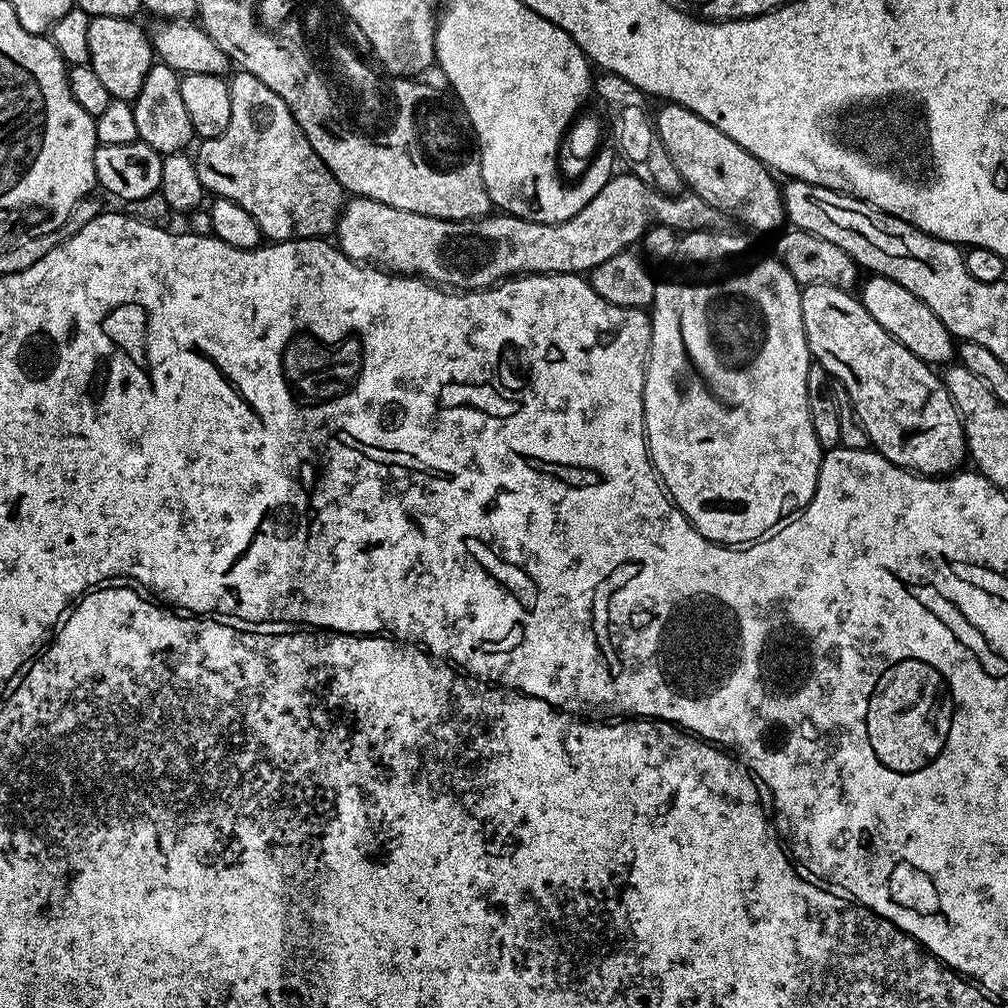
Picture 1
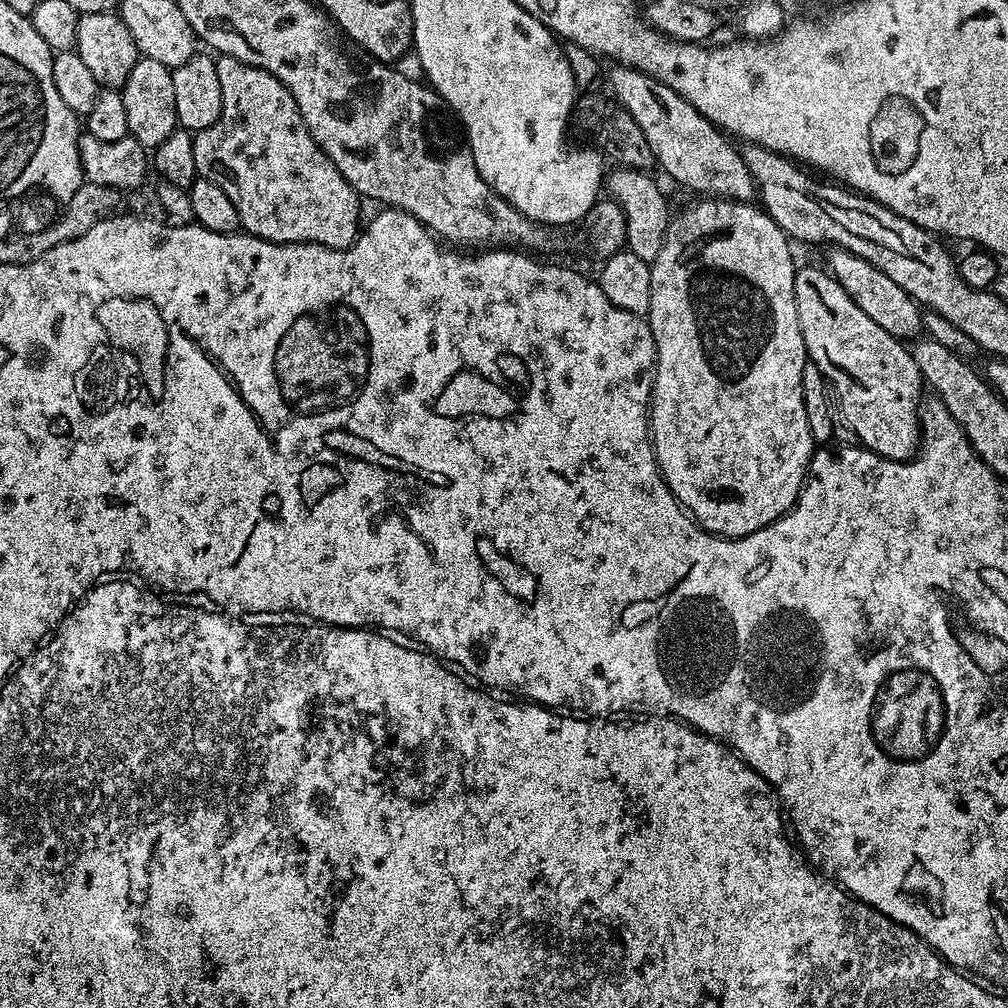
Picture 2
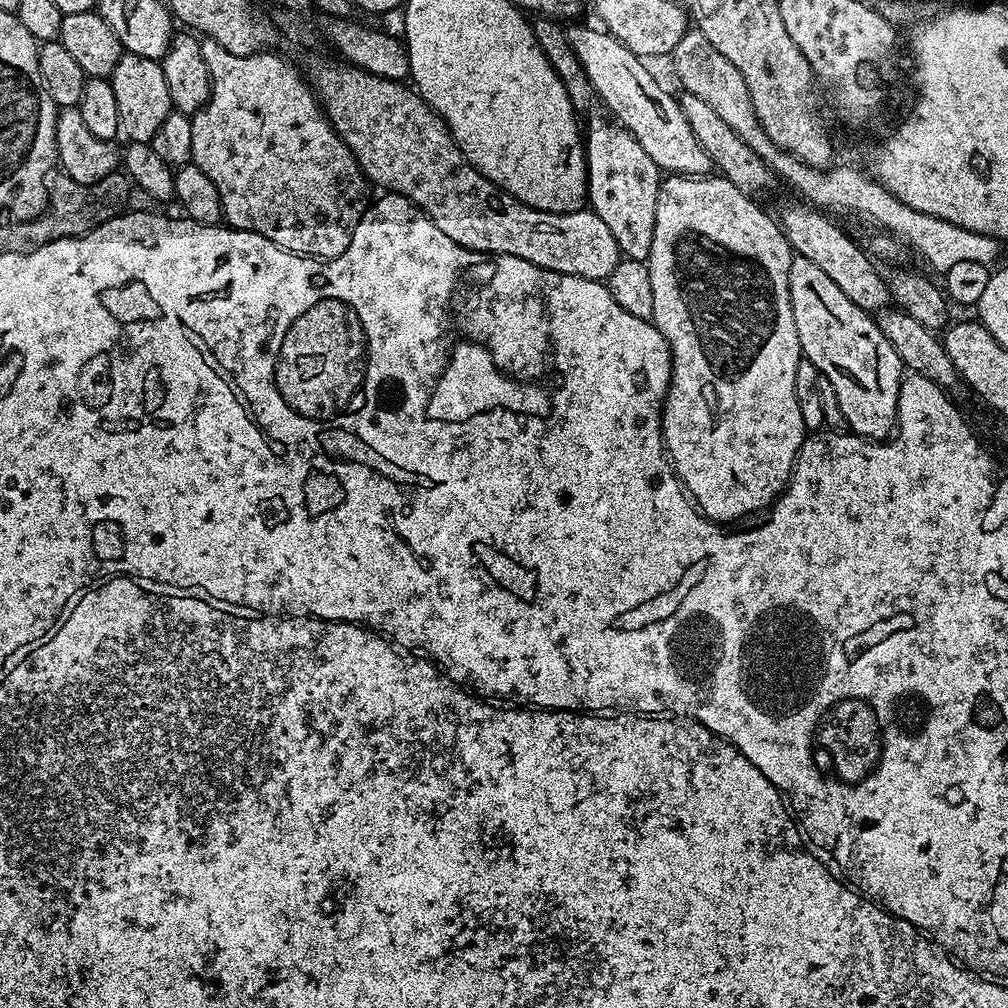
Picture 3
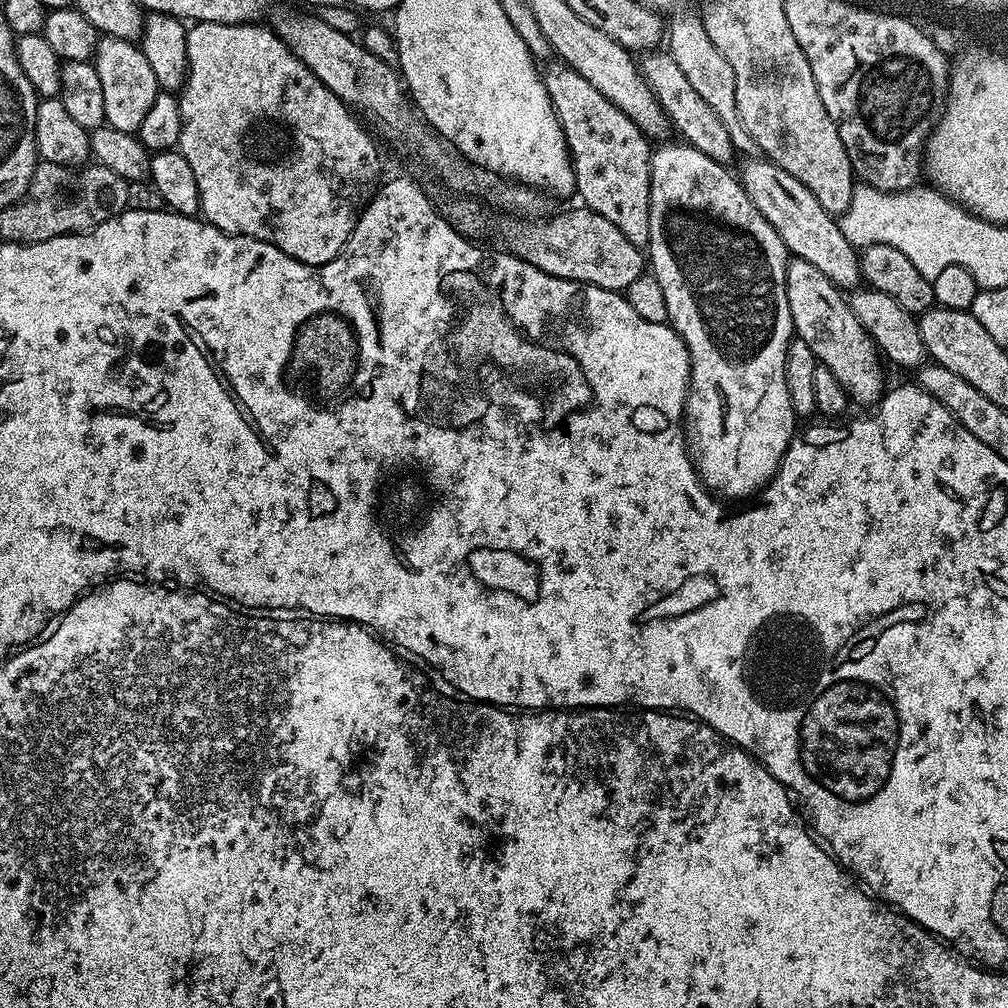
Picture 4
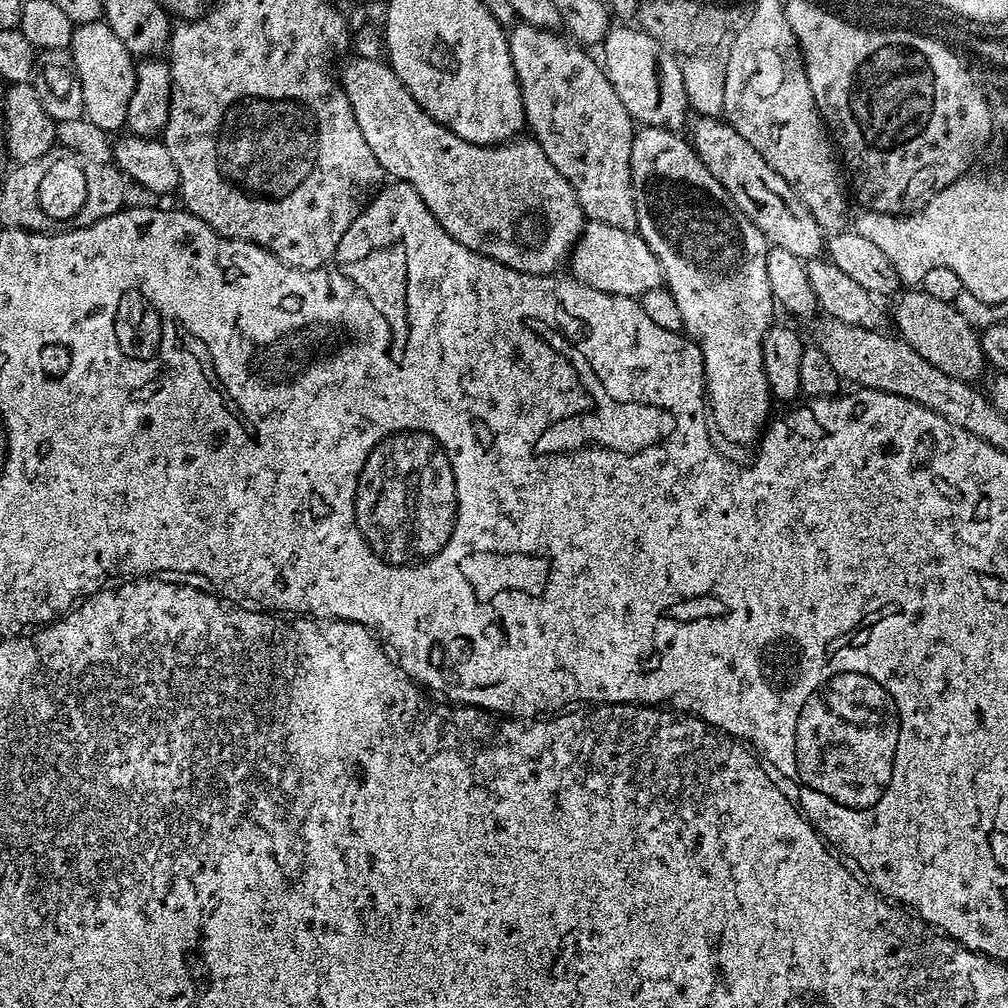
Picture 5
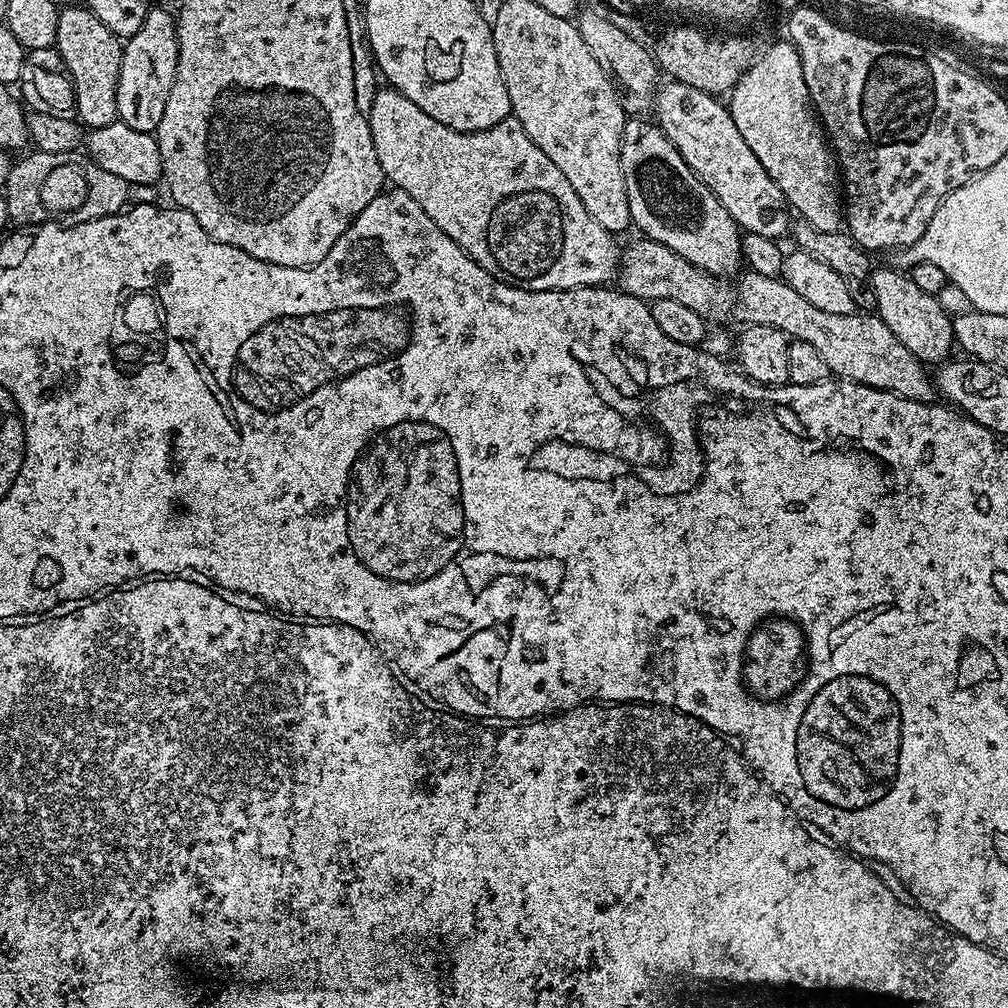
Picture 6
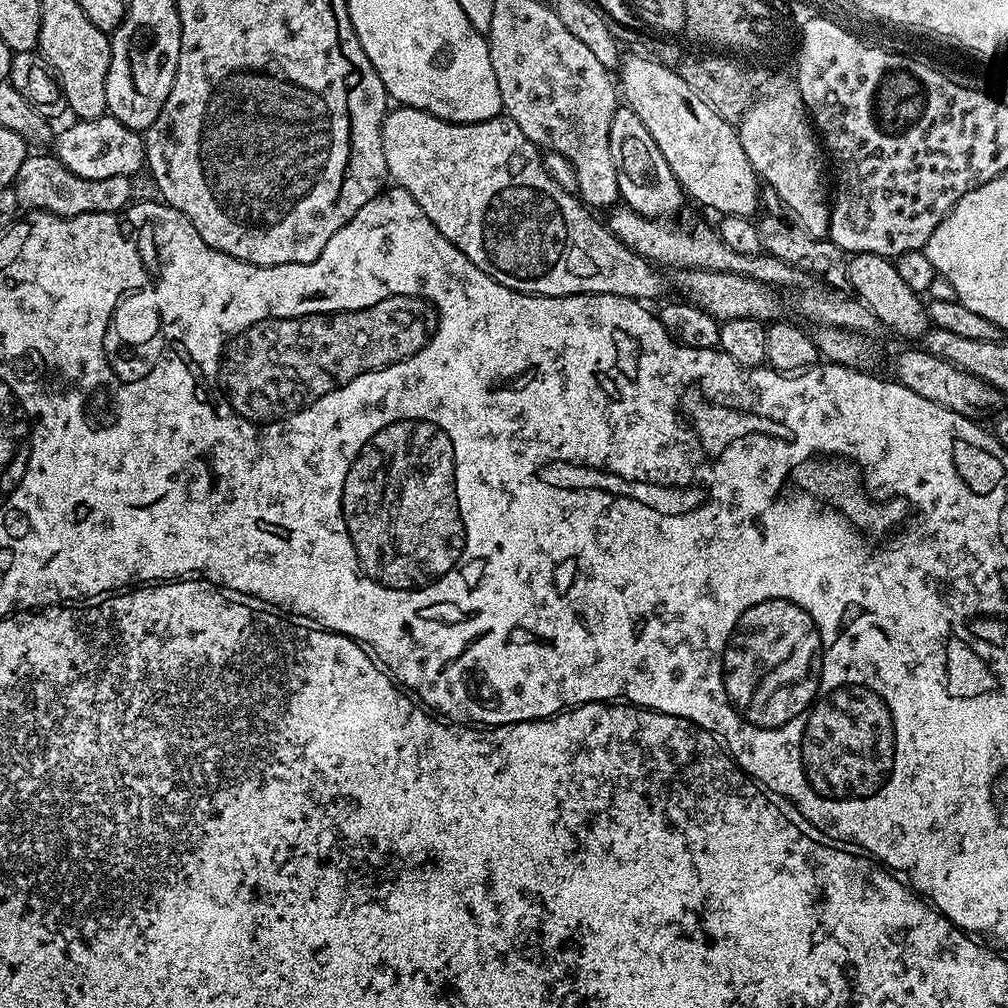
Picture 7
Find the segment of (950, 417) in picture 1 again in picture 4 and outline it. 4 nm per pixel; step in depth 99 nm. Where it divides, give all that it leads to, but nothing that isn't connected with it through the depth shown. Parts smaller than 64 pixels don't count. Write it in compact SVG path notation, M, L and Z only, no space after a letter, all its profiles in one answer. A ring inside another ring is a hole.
M789 259L786 270L786 302L790 302L790 318L795 335L810 350L814 350L817 361L834 370L834 378L842 382L853 405L872 406L886 391L884 372L880 369L882 356L872 335L854 318L845 293L822 274L810 262Z

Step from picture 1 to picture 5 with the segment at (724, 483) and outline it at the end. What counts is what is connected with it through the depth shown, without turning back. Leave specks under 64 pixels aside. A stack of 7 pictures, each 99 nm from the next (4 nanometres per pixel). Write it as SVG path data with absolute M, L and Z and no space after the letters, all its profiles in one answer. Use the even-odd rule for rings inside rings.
M641 127L632 138L630 170L634 206L638 210L636 231L654 250L654 258L662 266L664 284L682 314L683 331L688 339L700 347L704 359L704 386L710 420L732 444L759 441L769 423L768 411L774 407L772 391L766 382L762 366L762 342L773 327L772 315L778 305L772 298L770 277L766 275L768 239L738 210L730 194L706 170L702 158L680 132L667 132L664 128Z

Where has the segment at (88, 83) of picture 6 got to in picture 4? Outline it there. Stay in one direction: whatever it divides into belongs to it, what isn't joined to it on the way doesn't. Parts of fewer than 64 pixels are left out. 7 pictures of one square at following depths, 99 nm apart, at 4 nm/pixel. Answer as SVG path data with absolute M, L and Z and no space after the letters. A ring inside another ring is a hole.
M101 35L96 41L94 63L98 79L102 82L102 106L107 127L139 133L146 110L150 110L156 93L161 91L159 82L154 78L154 70L150 70L150 62L146 62L146 54L139 43Z

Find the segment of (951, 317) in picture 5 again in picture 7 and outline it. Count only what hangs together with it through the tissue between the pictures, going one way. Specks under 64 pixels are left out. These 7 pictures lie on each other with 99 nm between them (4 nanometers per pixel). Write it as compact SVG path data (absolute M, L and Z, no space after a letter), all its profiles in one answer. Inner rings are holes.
M855 253L847 261L848 288L879 319L885 329L893 328L896 332L905 332L908 336L923 337L930 327L930 321L921 297L898 275L895 263L889 257L878 254ZM921 300L921 304L920 304Z

